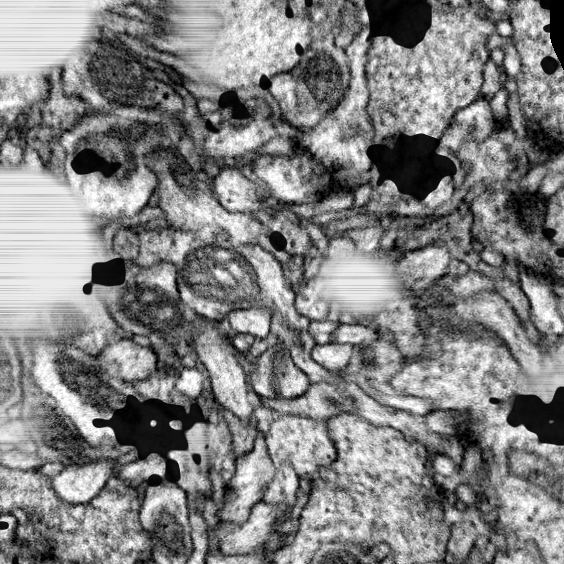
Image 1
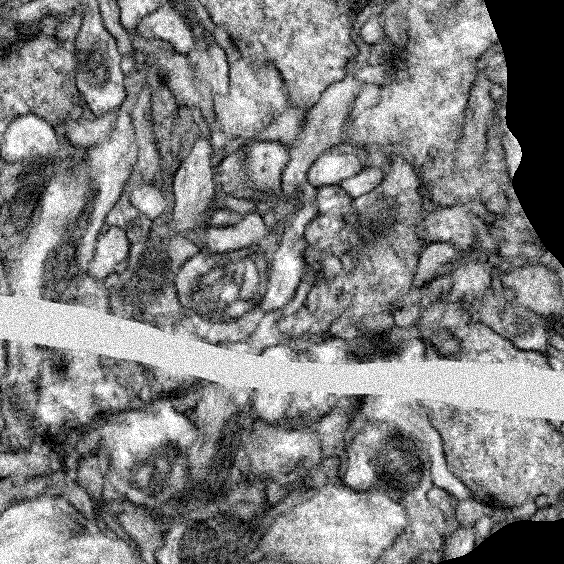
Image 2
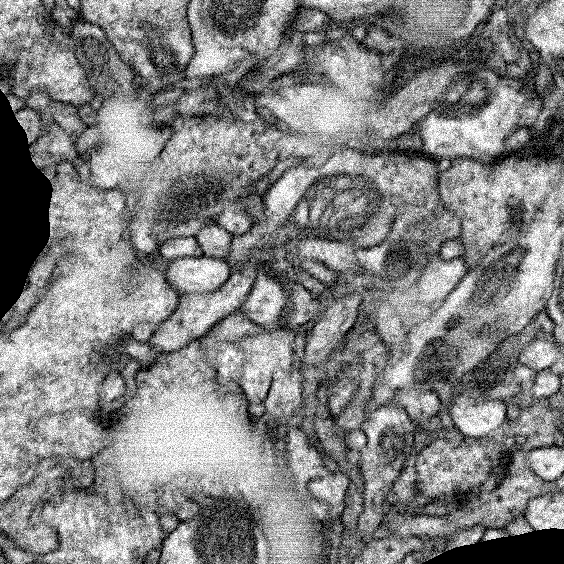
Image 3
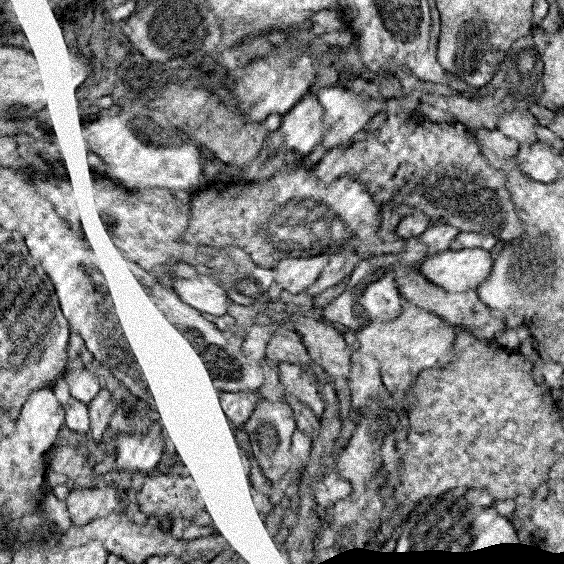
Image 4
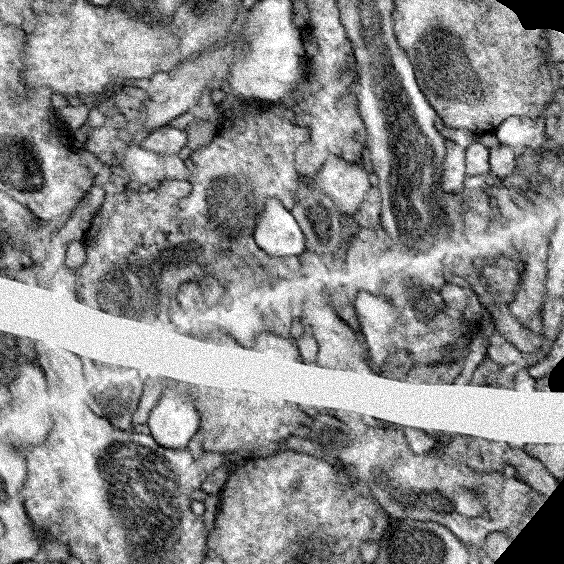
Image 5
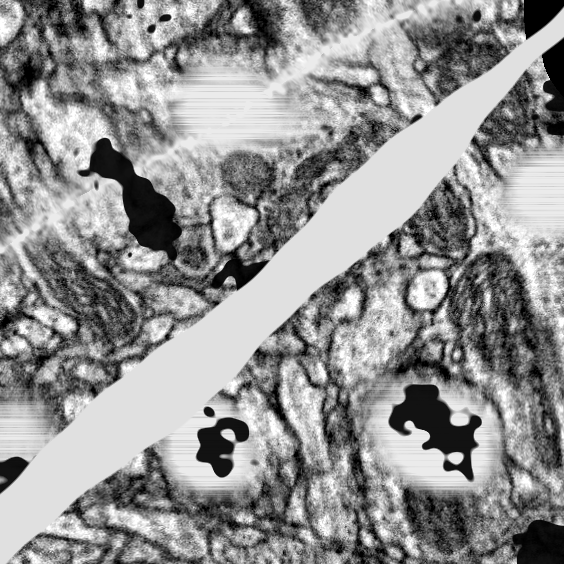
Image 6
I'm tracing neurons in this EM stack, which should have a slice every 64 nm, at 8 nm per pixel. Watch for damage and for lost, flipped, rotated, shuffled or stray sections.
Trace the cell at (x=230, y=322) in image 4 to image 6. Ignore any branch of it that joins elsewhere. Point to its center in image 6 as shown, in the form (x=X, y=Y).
(x=138, y=282)

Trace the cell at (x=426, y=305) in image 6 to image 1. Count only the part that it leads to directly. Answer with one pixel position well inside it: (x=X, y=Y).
(x=333, y=358)

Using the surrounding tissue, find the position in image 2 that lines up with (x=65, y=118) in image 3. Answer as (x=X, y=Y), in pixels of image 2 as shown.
(x=520, y=251)

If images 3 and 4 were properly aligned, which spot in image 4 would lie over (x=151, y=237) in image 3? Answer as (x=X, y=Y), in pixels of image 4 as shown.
(x=505, y=227)

